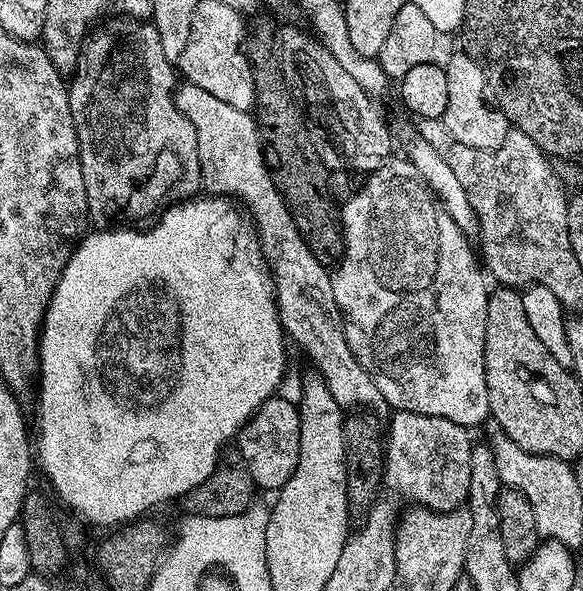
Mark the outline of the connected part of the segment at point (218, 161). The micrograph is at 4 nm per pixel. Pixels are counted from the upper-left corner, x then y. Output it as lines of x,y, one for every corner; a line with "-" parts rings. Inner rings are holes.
188,83
178,84
175,96
179,111
183,111
183,115
187,115
187,119
191,119
195,127
204,192
218,197
236,199
247,210
256,228
257,240
261,243
261,255
268,264
275,286
277,316
281,319
282,329
292,340
294,337
305,348
306,355
313,360
312,368
327,383
327,387
331,387
331,395
335,395
335,399
341,406
364,407
369,411
380,410
383,402
379,387
375,387
371,375
361,366
359,359
355,359
347,343
345,323
341,320
341,312
335,303
330,270
313,254
313,248
306,243
303,235
299,235
299,227
295,227
295,219
283,195
275,187
269,168
265,166
265,150
261,147
261,136
257,134
257,123
252,112
239,111
239,107
231,107
231,103
223,103
223,99
215,99
215,95
203,91
203,87
195,87

